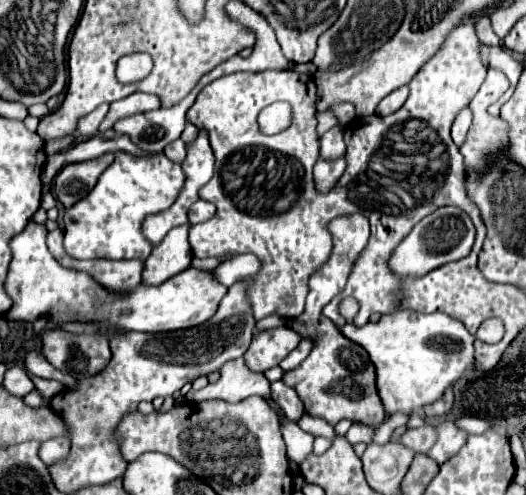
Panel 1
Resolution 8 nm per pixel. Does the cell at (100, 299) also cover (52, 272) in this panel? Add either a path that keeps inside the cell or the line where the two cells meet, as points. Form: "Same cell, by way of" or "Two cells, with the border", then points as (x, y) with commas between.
Same cell, by way of (74, 303)

